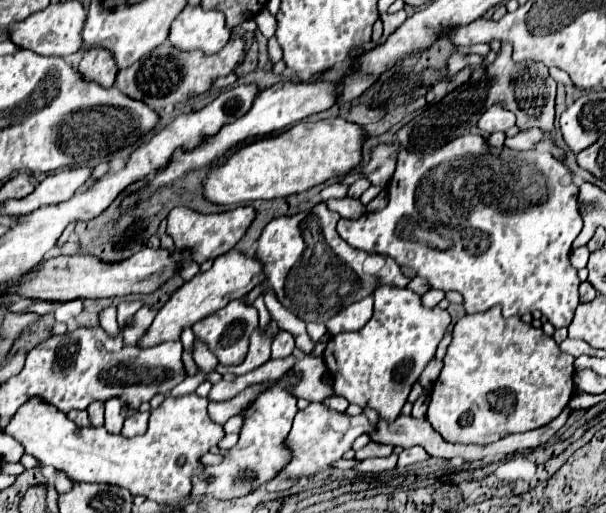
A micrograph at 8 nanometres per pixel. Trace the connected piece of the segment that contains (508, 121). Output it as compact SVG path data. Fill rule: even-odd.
M494 105L490 107L478 121L478 127L484 131L484 133L494 133L494 131L508 131L510 127L516 125L516 117L512 111L500 107L500 105Z

